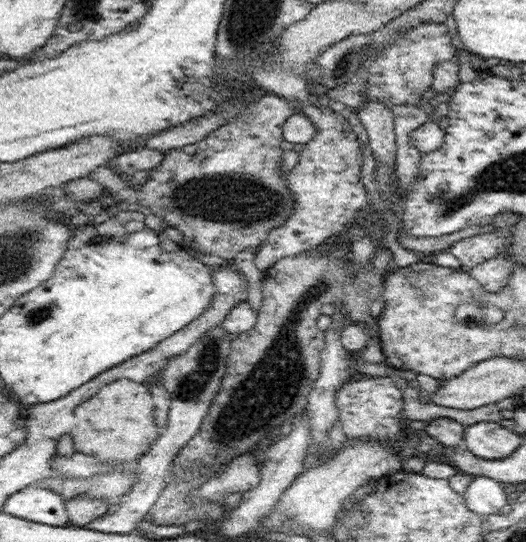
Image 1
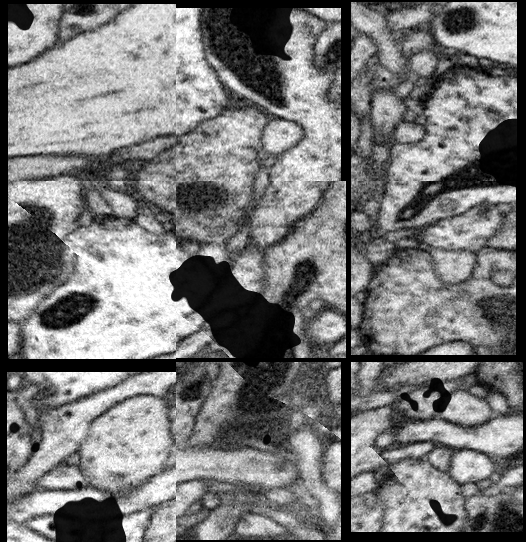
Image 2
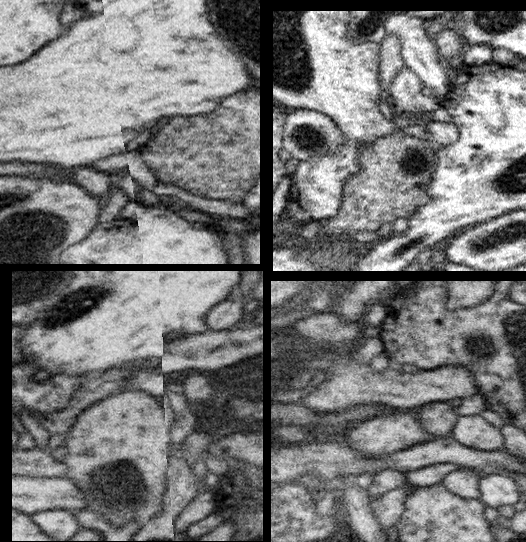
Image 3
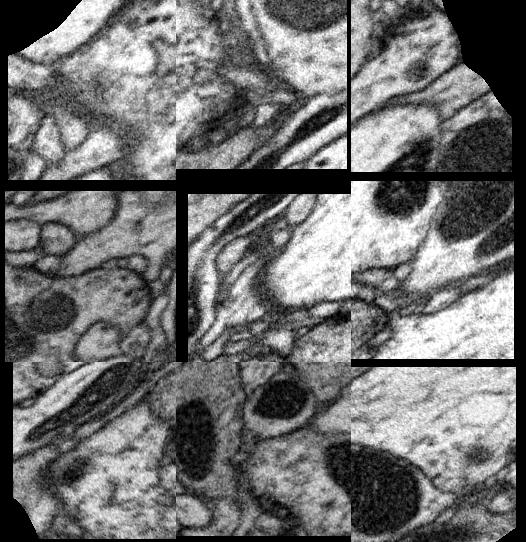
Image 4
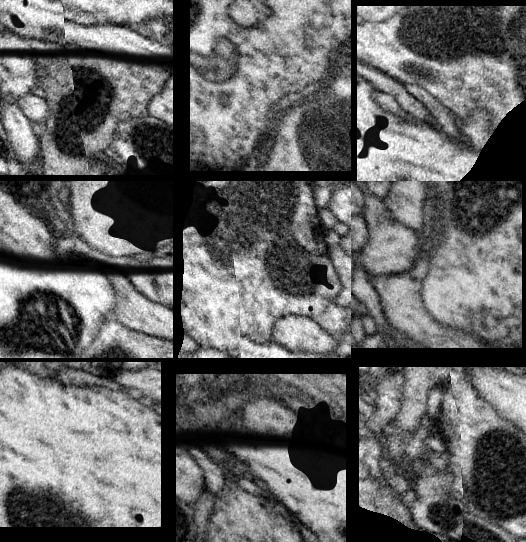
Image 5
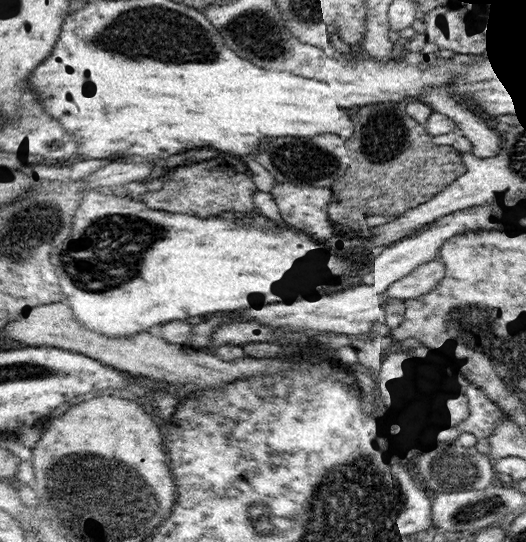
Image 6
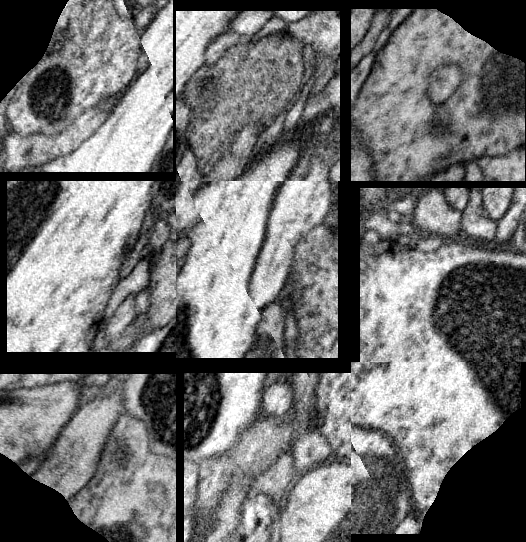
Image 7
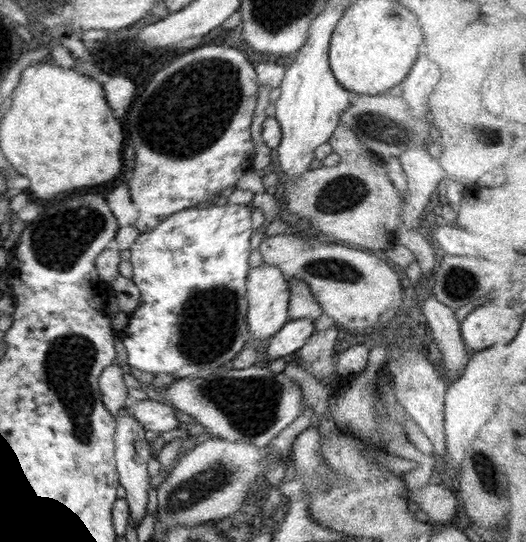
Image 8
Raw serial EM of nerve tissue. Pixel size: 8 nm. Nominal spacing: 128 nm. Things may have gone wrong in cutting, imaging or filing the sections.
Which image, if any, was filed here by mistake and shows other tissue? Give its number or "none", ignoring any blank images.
8

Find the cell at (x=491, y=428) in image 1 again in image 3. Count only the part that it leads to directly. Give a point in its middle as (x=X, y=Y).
(x=473, y=430)

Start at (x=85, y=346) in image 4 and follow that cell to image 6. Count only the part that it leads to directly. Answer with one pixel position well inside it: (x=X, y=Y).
(x=419, y=281)

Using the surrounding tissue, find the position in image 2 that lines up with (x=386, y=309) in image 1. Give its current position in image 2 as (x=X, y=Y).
(x=368, y=295)

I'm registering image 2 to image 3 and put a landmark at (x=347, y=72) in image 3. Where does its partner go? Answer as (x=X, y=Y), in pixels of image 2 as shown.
(x=321, y=80)

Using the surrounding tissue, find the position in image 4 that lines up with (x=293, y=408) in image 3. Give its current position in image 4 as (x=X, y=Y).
(x=176, y=149)

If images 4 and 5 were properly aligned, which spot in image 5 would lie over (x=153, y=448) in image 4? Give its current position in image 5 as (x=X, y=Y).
(x=45, y=82)

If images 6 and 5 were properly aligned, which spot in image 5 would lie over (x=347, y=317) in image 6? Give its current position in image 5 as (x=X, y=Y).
(x=204, y=394)

